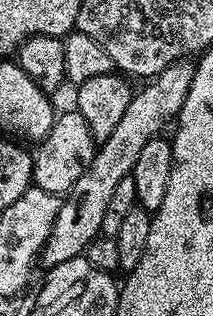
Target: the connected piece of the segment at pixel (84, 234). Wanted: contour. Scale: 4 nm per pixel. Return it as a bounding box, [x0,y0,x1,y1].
[40,61,194,269]

